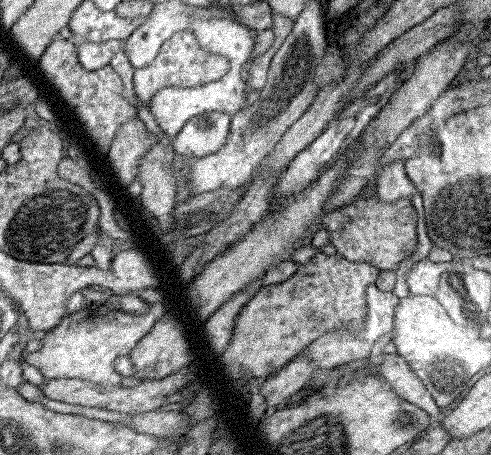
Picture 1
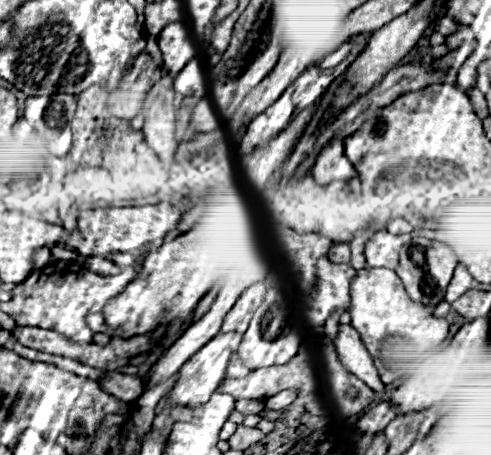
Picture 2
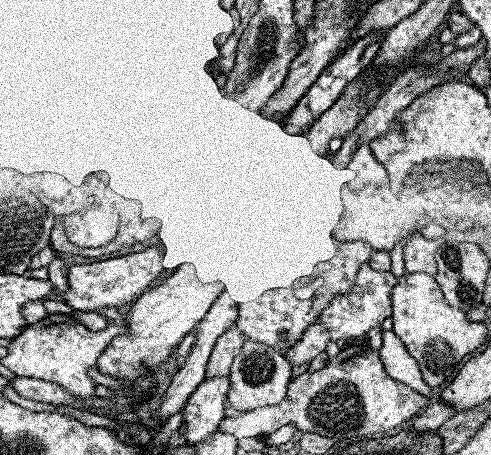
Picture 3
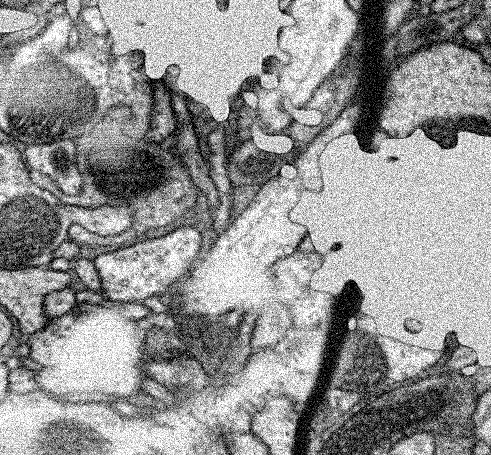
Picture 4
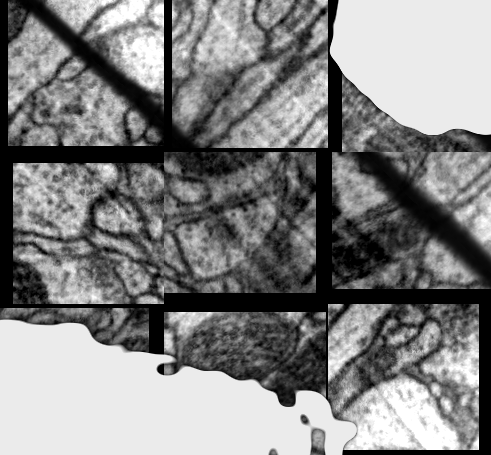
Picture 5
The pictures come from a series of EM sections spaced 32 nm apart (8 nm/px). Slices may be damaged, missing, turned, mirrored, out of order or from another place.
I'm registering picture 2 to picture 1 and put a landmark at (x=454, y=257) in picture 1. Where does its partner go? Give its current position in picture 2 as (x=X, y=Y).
(x=415, y=228)

